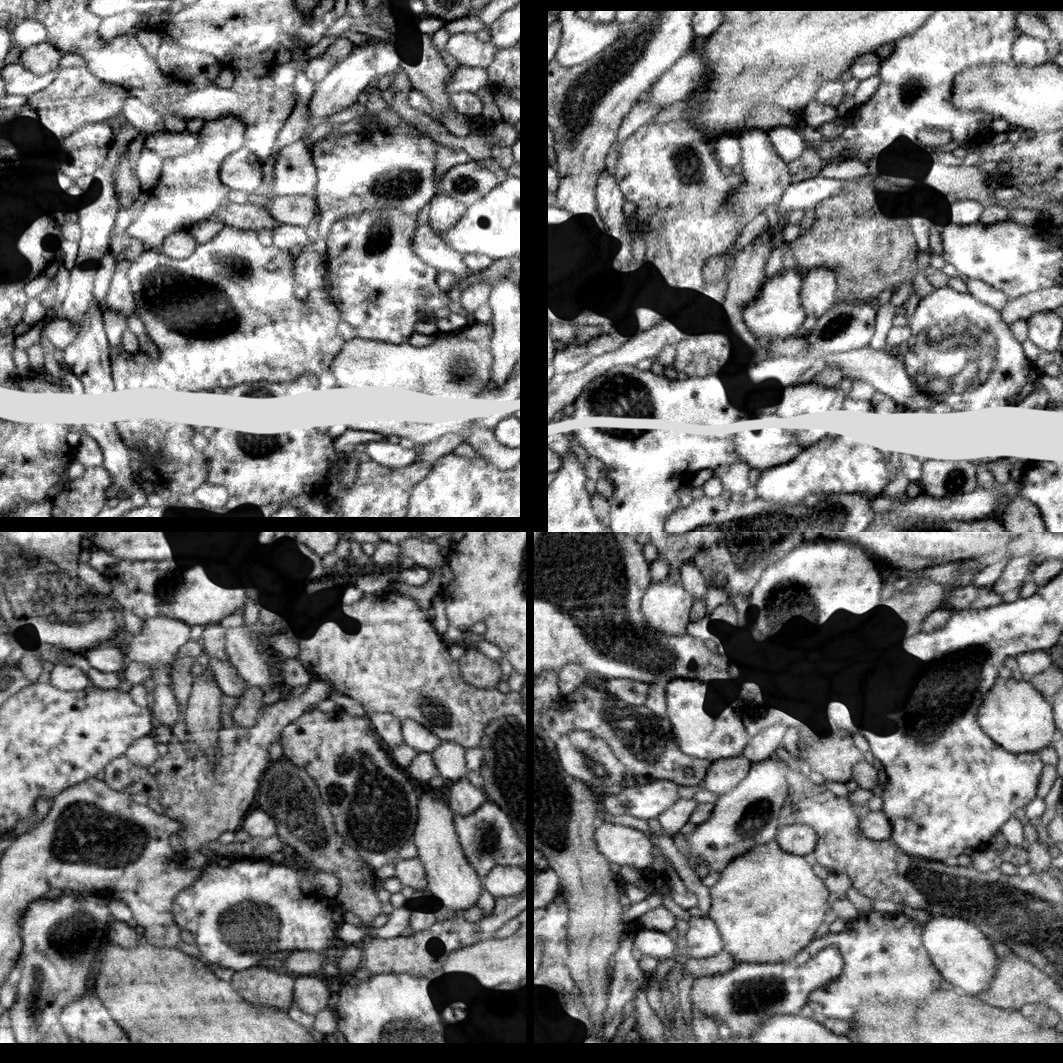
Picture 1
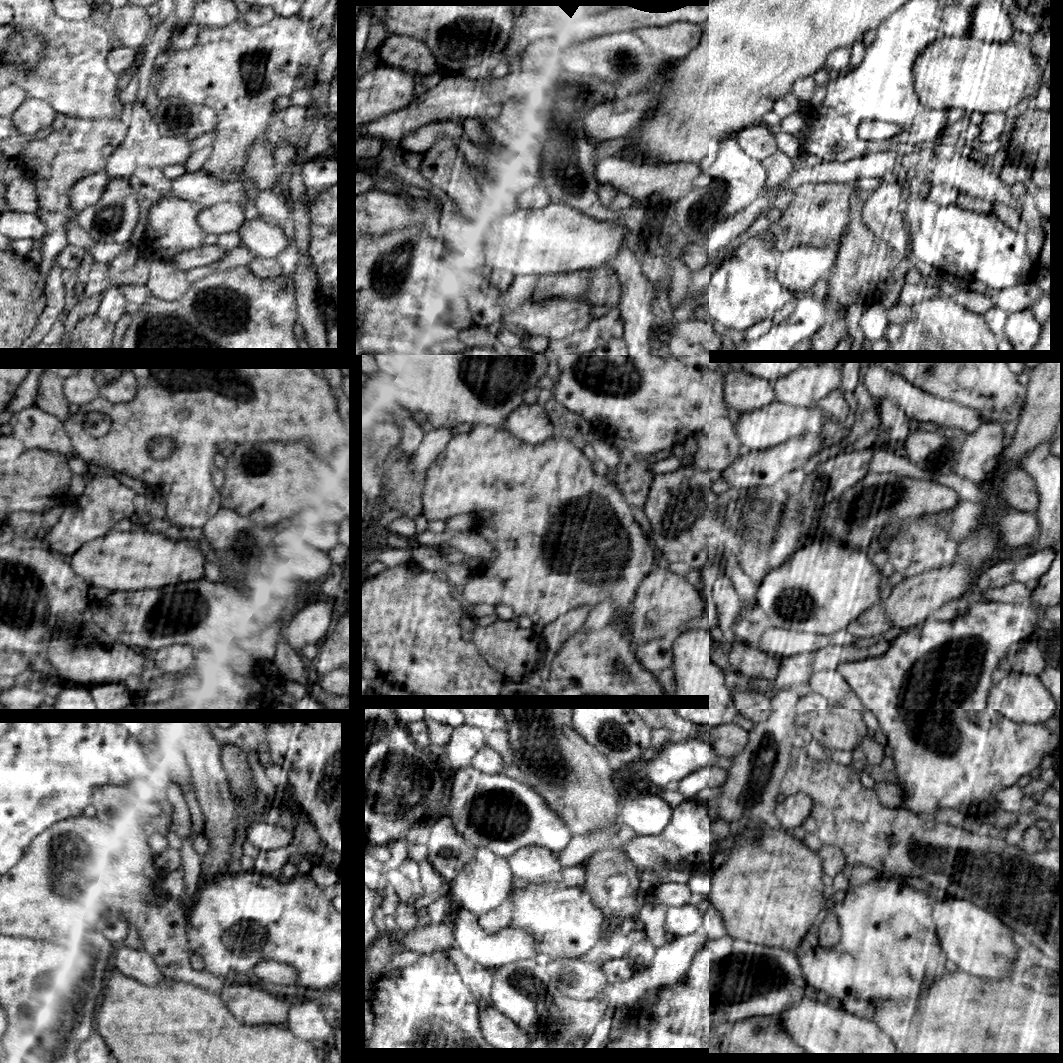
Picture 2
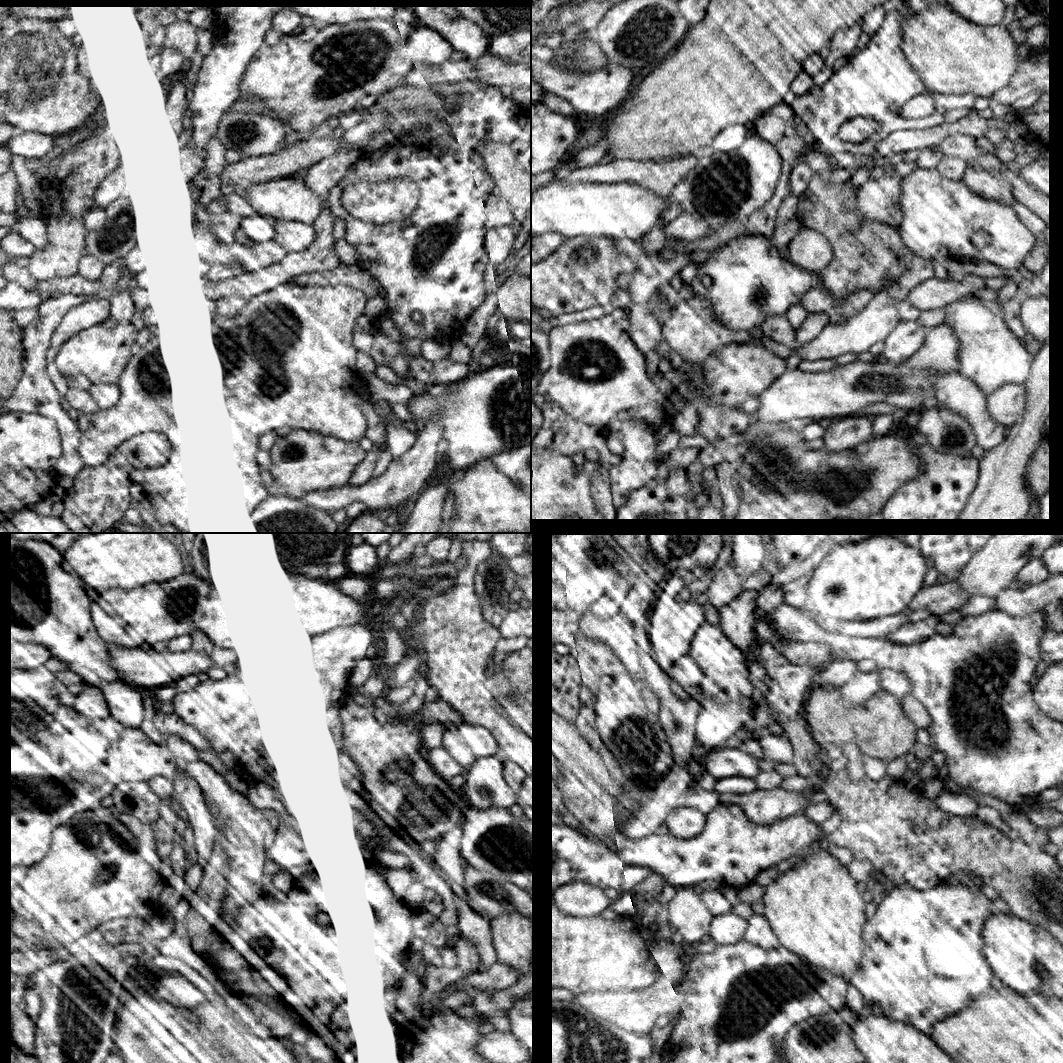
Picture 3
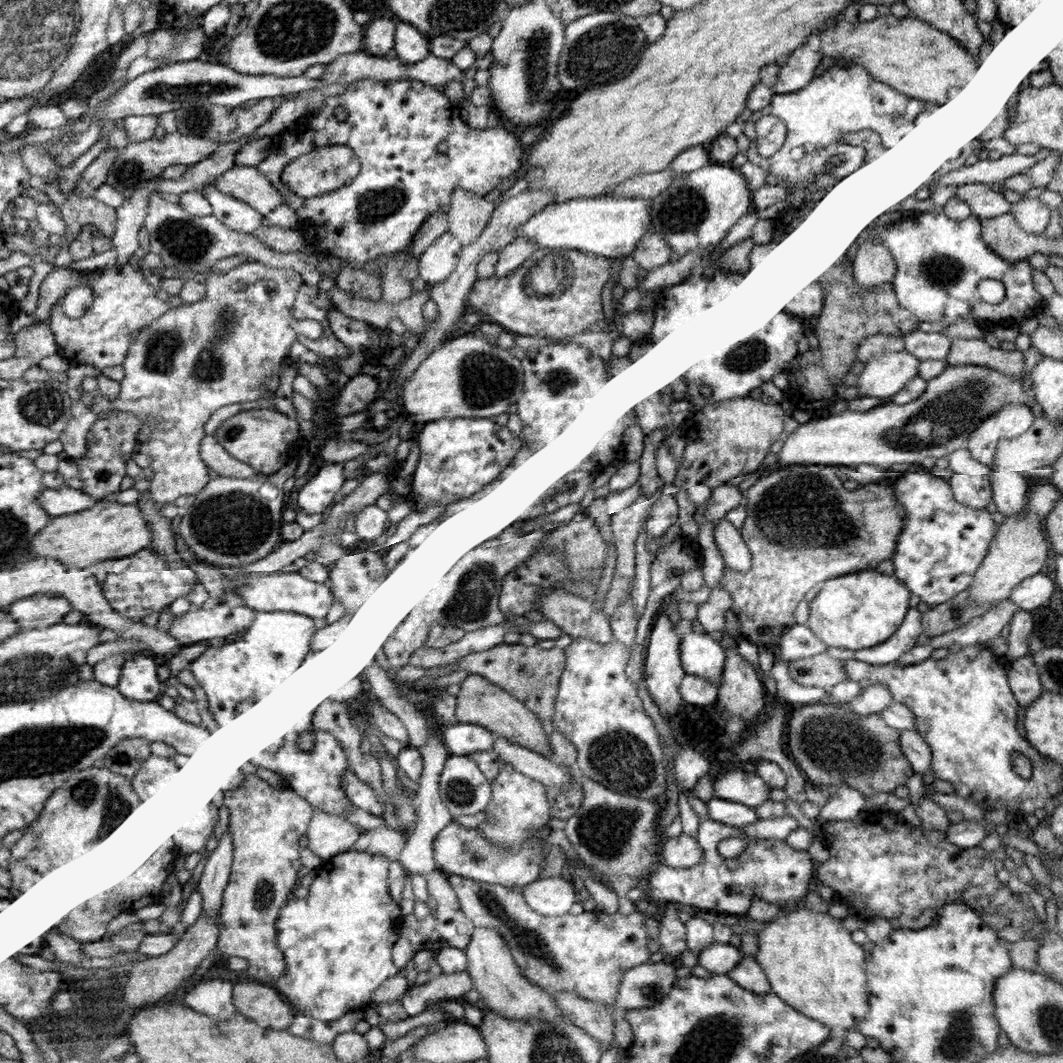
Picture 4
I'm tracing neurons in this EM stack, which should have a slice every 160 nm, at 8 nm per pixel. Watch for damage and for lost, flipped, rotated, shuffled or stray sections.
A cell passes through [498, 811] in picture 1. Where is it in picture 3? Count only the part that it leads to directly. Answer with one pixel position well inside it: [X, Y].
[733, 850]

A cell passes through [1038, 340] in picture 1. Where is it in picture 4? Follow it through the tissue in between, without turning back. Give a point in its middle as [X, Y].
[1055, 384]

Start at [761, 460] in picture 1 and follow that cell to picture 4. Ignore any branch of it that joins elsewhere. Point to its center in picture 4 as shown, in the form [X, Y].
[938, 424]

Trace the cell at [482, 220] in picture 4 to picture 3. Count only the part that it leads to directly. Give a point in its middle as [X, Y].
[514, 183]

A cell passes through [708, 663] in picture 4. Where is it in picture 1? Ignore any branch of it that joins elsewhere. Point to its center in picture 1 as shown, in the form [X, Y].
[707, 729]

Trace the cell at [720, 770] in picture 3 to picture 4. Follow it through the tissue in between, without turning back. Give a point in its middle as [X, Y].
[748, 788]

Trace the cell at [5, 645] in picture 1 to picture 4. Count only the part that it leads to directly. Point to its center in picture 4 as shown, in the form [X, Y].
[41, 609]

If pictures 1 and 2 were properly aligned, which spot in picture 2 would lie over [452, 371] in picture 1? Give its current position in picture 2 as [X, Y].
[476, 373]

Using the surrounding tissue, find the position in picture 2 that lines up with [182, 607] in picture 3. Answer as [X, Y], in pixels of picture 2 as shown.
[186, 610]

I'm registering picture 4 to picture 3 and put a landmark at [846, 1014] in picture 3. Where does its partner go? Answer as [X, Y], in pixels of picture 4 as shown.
[836, 1051]

